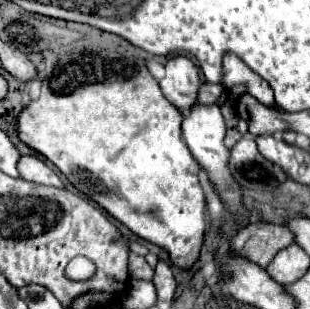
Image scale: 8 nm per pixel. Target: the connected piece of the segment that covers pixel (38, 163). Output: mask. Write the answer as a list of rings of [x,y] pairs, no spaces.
[[[25,155],[19,159],[19,173],[21,173],[21,179],[25,181],[64,188],[64,182],[57,177],[57,173],[35,155]]]

